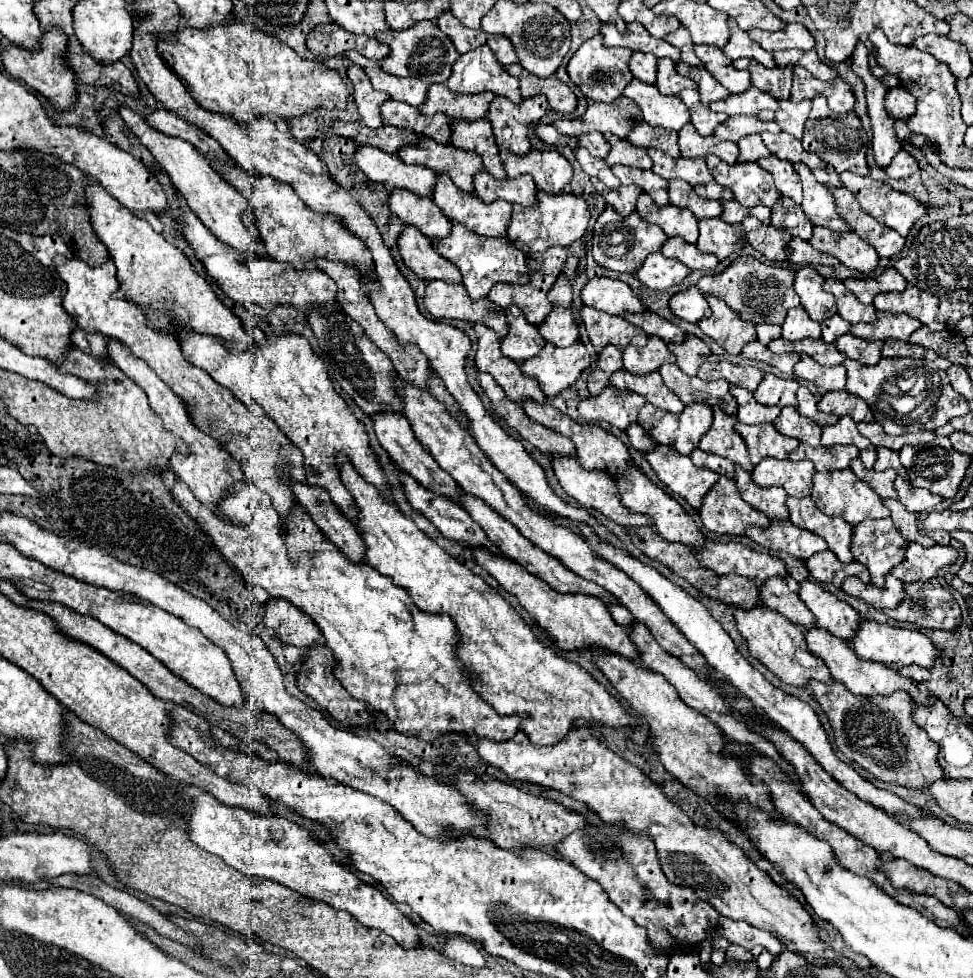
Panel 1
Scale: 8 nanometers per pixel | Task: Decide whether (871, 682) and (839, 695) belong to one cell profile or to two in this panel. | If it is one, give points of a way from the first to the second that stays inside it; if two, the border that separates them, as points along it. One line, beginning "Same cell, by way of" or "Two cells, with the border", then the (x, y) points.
Two cells, with the border (833, 680), (842, 682), (849, 692), (858, 695), (888, 696), (899, 690), (904, 690), (911, 696), (913, 704)

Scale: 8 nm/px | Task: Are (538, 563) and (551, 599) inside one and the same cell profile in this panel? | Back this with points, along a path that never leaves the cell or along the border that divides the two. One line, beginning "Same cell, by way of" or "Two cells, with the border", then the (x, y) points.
Two cells, with the border (511, 559), (524, 566), (531, 574), (535, 574), (537, 578), (547, 582), (548, 587), (558, 590), (560, 593), (578, 593)

